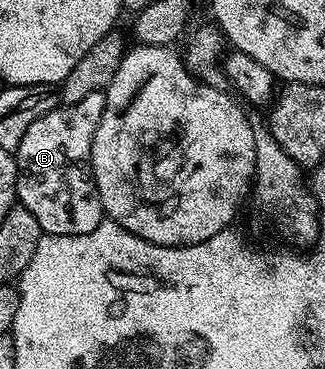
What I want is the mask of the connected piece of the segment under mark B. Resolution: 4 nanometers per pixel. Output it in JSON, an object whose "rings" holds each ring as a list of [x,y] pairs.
{"rings":[[[91,92],[76,104],[60,104],[52,112],[40,116],[36,124],[24,132],[24,140],[20,140],[20,148],[16,151],[18,163],[17,201],[32,216],[36,216],[36,224],[40,224],[43,234],[59,234],[60,236],[80,236],[92,232],[104,221],[102,201],[94,183],[94,170],[90,166],[92,140],[96,128],[100,124],[100,116],[104,116],[106,95],[103,92]]]}

